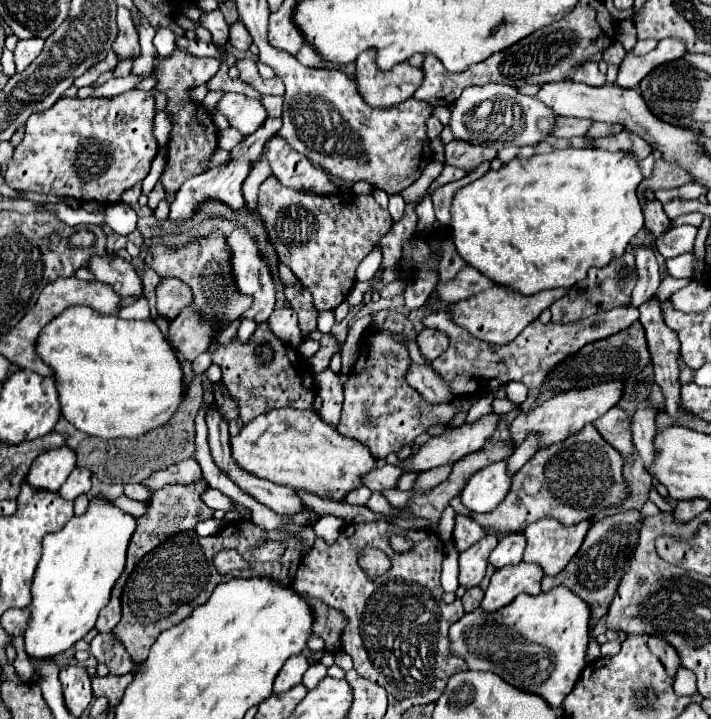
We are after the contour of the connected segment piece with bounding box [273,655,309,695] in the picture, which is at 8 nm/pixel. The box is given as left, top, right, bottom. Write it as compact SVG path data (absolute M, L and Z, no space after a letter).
M295 655L291 659L287 659L287 663L283 665L283 669L279 671L277 679L275 679L275 685L273 685L273 693L285 693L289 691L291 687L299 685L301 683L301 677L303 677L303 671L307 671L309 663L303 655Z

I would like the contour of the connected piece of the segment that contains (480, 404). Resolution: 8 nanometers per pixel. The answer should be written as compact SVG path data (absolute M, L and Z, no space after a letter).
M490 393L480 396L470 408L470 412L468 413L464 423L472 423L473 421L479 419L479 417L493 412L493 399L494 397Z

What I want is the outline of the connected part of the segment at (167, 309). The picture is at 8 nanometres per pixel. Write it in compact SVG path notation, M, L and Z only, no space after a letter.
M161 277L157 285L157 311L167 319L175 319L183 307L191 303L191 289L177 277Z

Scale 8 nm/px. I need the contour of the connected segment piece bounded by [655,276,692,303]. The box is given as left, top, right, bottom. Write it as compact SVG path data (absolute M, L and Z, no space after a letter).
M666 276L661 280L655 297L657 297L657 301L662 303L668 300L673 292L687 286L690 282L692 282L692 279L676 279L671 276Z

